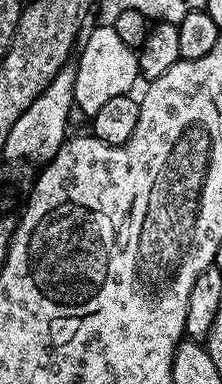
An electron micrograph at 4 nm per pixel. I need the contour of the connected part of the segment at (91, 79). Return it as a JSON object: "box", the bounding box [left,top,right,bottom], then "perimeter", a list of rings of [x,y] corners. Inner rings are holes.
{"box":[73,24,140,117],"perimeter":[[[99,24],[100,27],[94,28],[90,35],[83,40],[84,47],[80,53],[80,59],[78,65],[75,66],[75,89],[73,91],[73,102],[78,111],[82,111],[86,114],[86,117],[94,116],[98,113],[98,110],[106,105],[107,101],[110,101],[113,97],[129,94],[133,89],[136,81],[140,79],[140,65],[139,54],[130,48],[122,37],[118,36],[118,31],[113,29],[111,24]]]}

